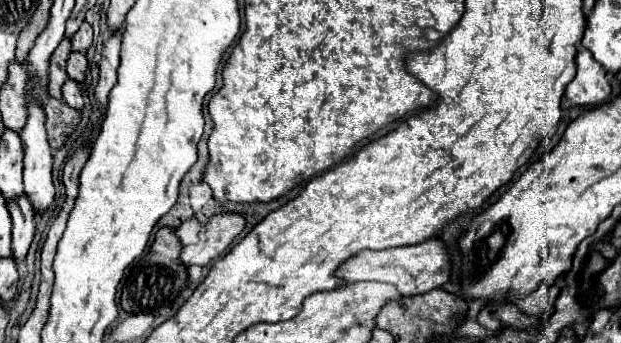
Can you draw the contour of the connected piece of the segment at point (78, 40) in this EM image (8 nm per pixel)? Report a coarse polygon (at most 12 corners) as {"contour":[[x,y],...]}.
{"contour":[[89,22],[71,38],[71,48],[85,54],[93,40]]}

